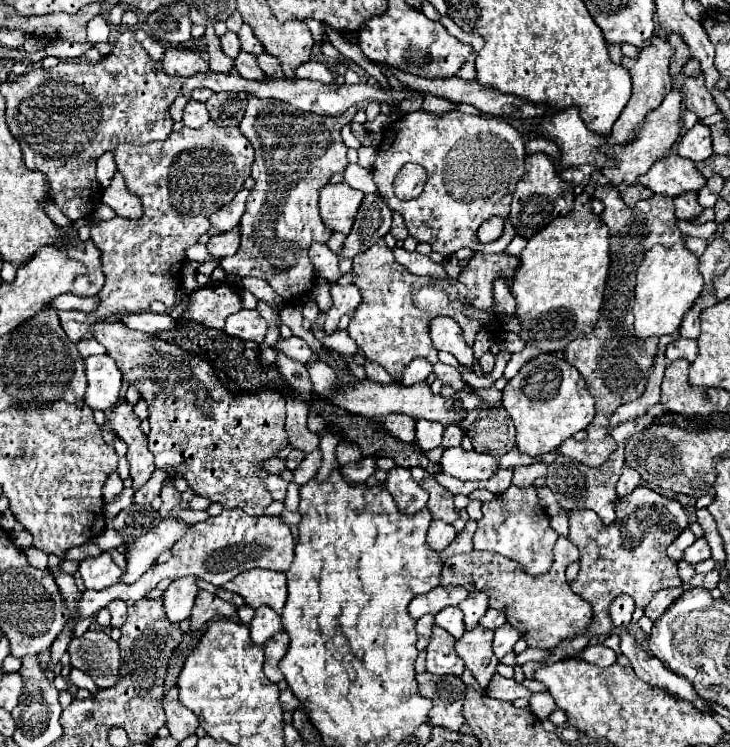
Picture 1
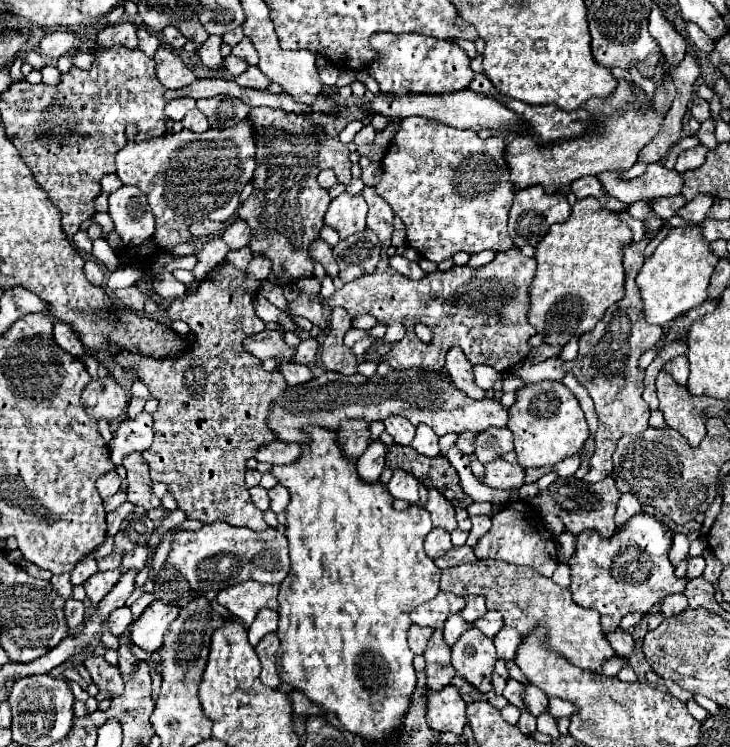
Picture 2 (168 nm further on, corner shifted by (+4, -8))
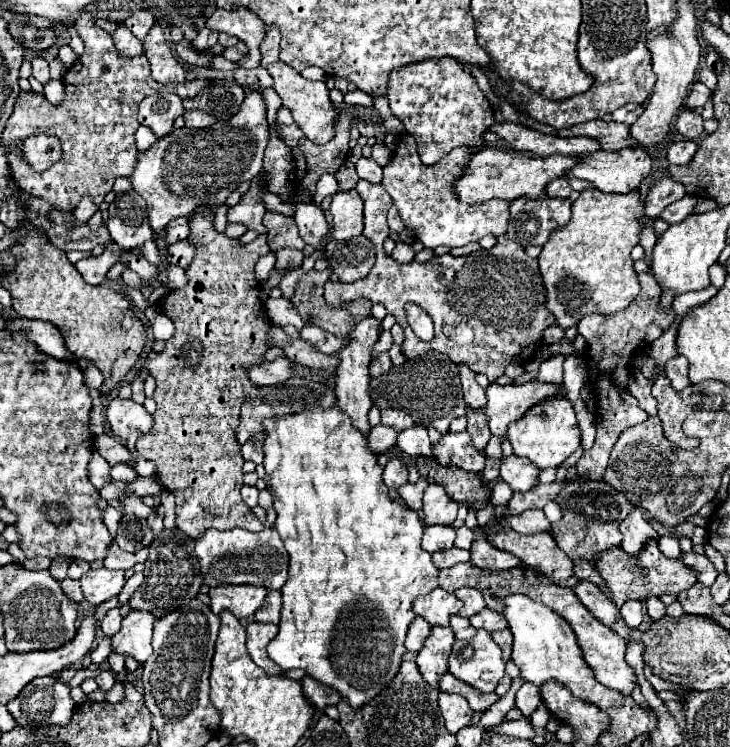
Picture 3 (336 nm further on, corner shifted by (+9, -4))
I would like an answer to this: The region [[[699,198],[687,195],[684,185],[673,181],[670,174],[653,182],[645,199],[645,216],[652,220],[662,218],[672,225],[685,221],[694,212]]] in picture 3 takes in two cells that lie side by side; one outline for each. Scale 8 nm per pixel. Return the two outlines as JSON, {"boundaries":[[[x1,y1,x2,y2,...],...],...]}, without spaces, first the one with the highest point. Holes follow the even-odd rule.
{"boundaries":[[[666,174,653,182,645,199,645,216,651,217,652,220,659,218,668,205,674,204,674,201,682,199,685,195,687,194,684,185,673,181,672,176]],[[685,195,682,199,674,201,674,204,668,205,668,207,662,211,662,214,660,214,660,218,669,225,681,223,682,221,685,221,686,217,694,212,699,200,699,198,691,195]]]}

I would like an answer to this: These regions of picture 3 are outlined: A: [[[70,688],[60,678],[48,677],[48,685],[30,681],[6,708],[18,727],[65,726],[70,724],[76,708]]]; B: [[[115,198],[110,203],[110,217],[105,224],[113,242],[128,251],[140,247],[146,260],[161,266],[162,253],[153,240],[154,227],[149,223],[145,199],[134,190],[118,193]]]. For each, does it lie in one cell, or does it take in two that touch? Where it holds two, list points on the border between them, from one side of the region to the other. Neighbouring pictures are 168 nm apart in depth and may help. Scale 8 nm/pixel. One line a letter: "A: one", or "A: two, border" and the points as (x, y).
A: one
B: one

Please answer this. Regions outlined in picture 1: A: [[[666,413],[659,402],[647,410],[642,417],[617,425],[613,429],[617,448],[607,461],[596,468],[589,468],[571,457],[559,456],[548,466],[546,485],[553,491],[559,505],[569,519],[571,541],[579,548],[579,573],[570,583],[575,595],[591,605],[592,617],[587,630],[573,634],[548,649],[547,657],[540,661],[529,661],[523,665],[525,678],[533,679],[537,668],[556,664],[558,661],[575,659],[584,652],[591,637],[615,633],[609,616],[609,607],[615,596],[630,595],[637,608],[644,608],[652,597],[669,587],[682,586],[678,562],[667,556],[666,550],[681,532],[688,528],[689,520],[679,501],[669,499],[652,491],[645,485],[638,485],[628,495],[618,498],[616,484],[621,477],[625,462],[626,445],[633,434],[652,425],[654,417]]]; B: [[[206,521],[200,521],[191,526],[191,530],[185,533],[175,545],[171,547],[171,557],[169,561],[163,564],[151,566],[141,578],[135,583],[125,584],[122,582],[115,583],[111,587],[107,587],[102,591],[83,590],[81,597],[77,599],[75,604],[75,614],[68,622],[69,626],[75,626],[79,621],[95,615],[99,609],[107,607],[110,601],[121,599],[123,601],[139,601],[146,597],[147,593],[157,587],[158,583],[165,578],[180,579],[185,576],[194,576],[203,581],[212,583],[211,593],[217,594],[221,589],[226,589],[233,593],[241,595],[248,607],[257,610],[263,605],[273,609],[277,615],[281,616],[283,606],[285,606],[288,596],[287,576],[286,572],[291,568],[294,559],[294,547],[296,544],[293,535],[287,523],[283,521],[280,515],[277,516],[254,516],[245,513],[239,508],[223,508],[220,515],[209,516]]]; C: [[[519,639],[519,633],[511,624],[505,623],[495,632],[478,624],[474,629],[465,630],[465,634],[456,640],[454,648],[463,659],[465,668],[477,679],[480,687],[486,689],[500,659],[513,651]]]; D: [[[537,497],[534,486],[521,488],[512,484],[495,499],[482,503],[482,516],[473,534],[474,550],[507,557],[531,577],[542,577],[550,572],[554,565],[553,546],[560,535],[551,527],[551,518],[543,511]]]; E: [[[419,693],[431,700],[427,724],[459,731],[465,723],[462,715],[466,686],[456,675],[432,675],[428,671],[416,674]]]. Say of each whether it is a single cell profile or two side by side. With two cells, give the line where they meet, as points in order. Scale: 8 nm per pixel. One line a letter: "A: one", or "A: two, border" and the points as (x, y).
A: two, border (617, 497), (613, 506), (615, 518), (607, 525), (588, 508), (571, 508), (566, 512)
B: two, border (285, 572), (253, 567), (242, 570), (222, 584), (213, 585)
C: two, border (494, 632), (491, 648), (499, 660)
D: one
E: one

